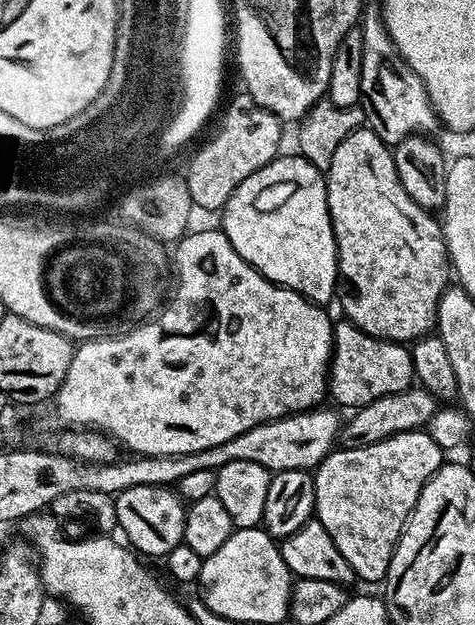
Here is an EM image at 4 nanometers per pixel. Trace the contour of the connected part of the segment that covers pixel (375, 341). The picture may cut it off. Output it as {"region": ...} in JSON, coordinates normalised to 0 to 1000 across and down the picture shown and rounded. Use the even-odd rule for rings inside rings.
{"region":[[[720,510],[703,525],[703,565],[695,570],[691,629],[720,648],[760,651],[808,632],[840,629],[874,614],[872,589],[861,557],[834,546],[802,546],[798,539],[758,530]]]}

